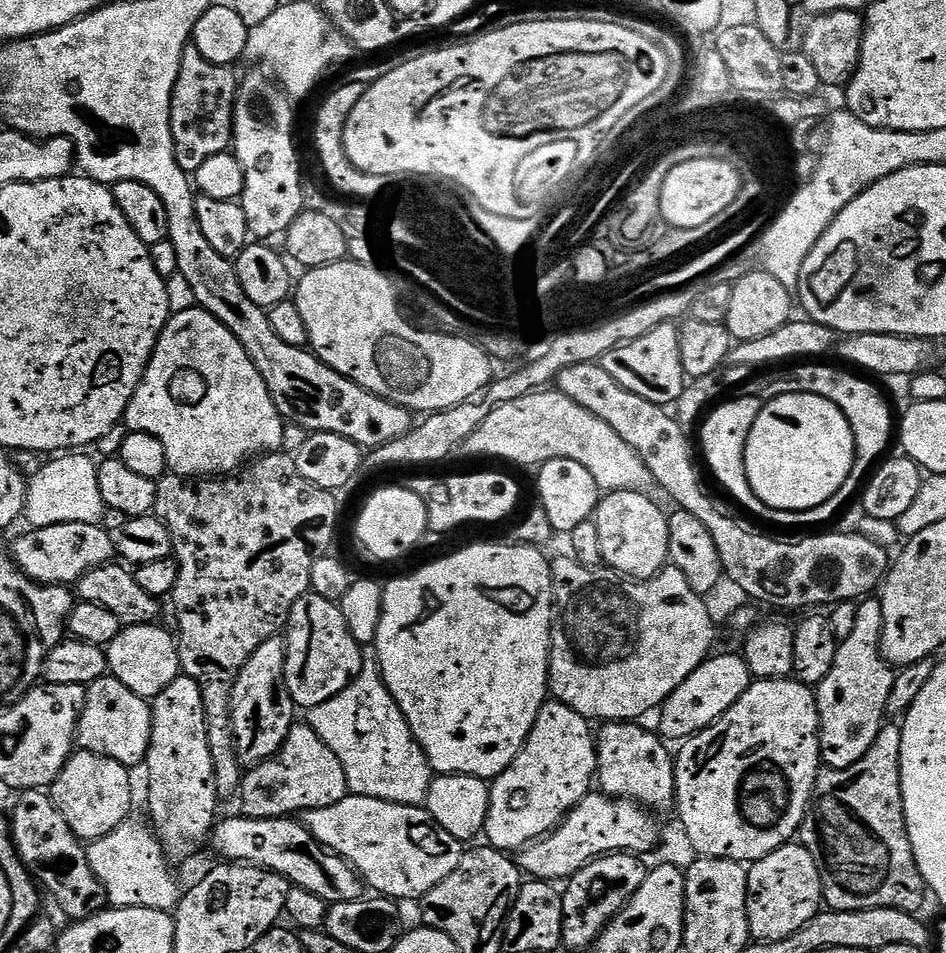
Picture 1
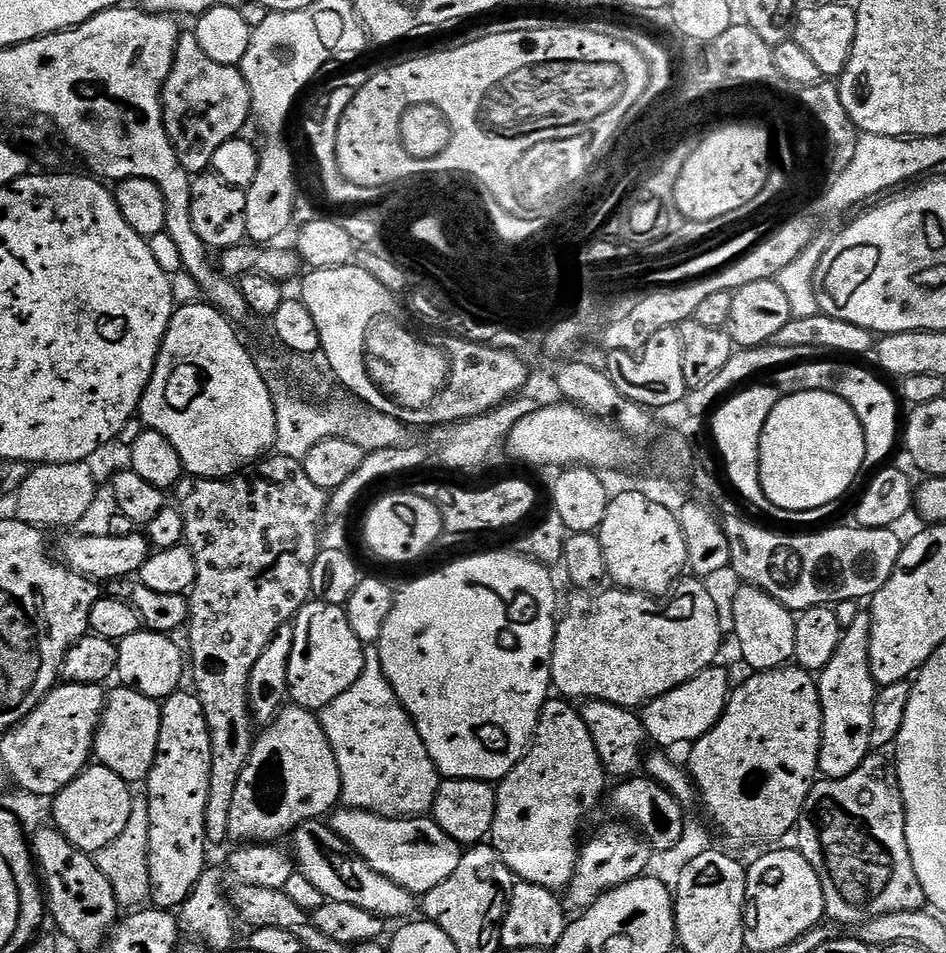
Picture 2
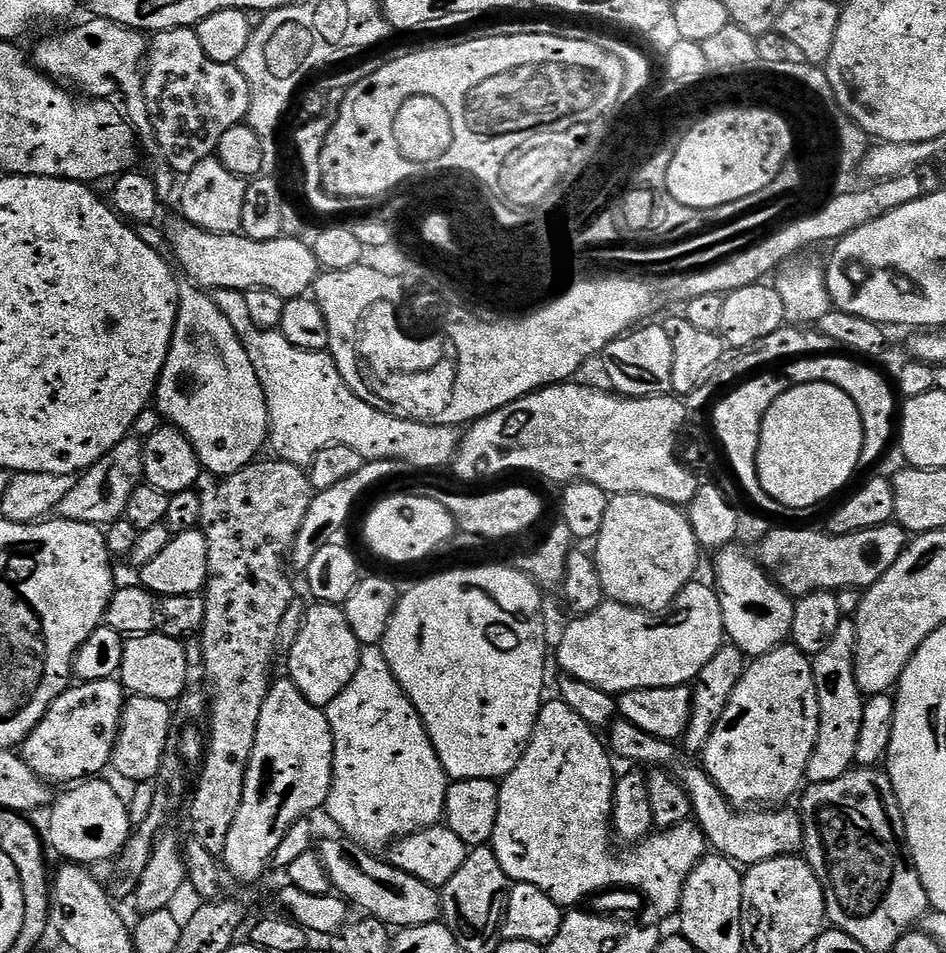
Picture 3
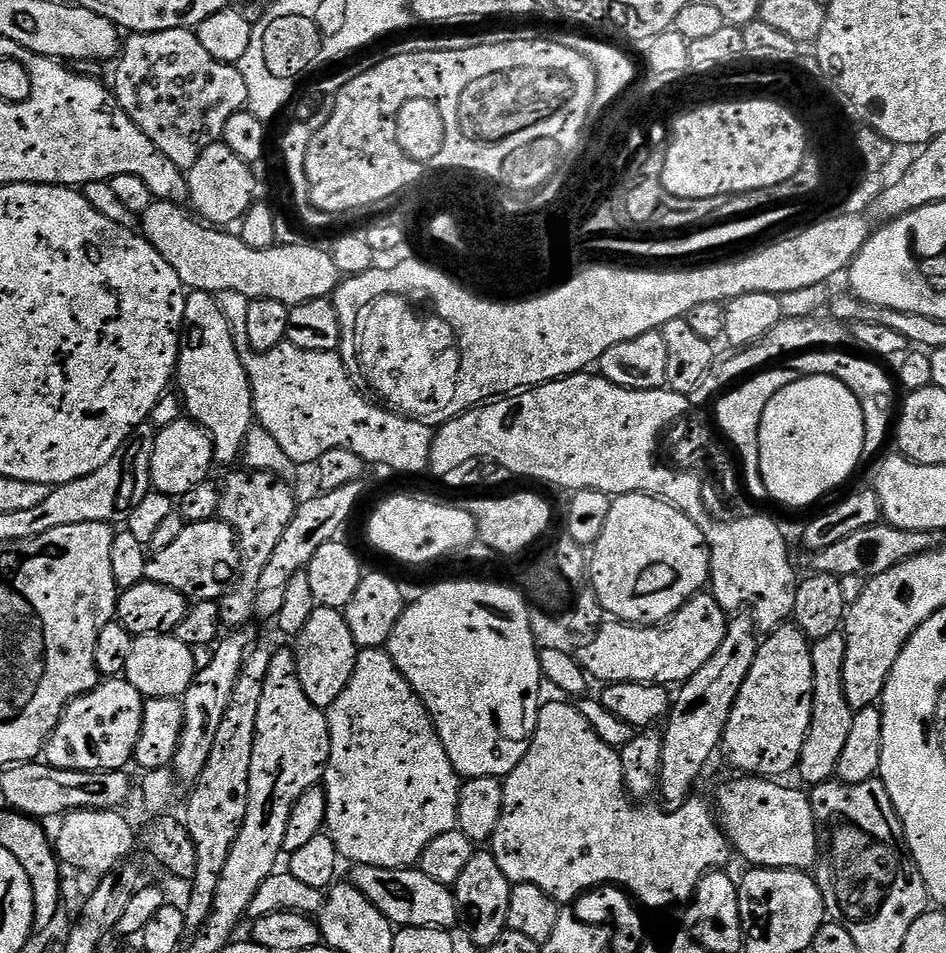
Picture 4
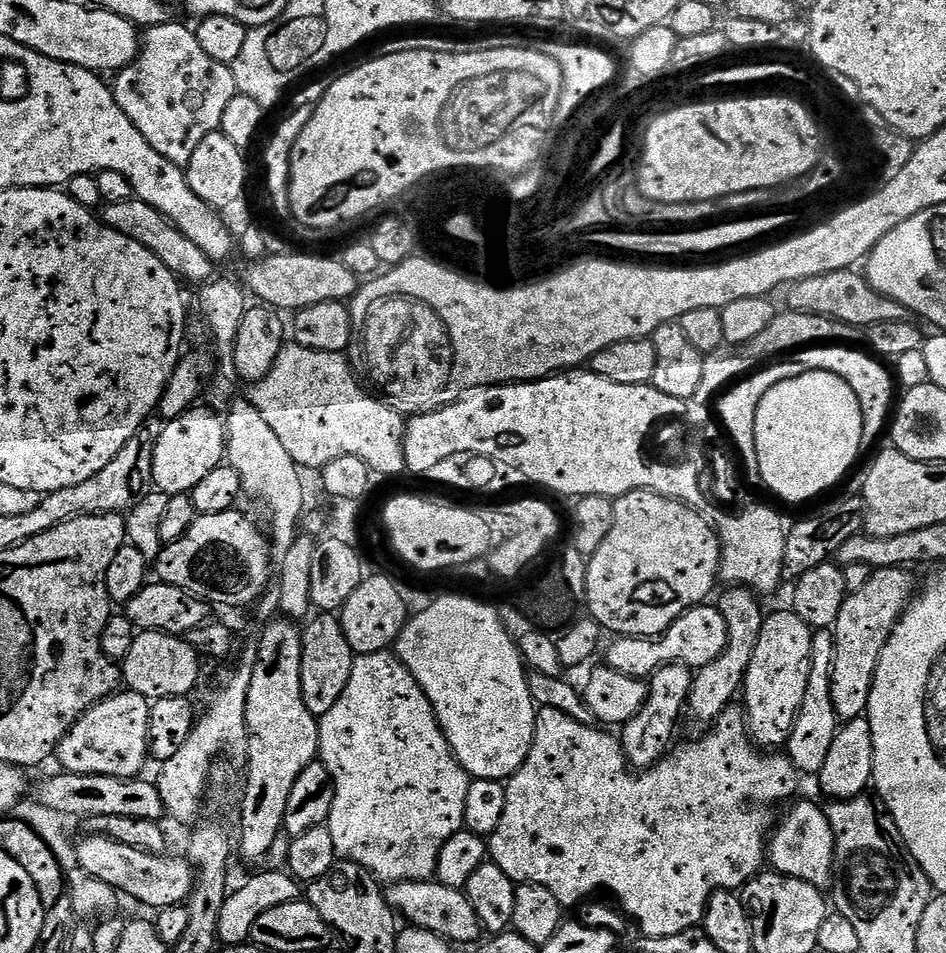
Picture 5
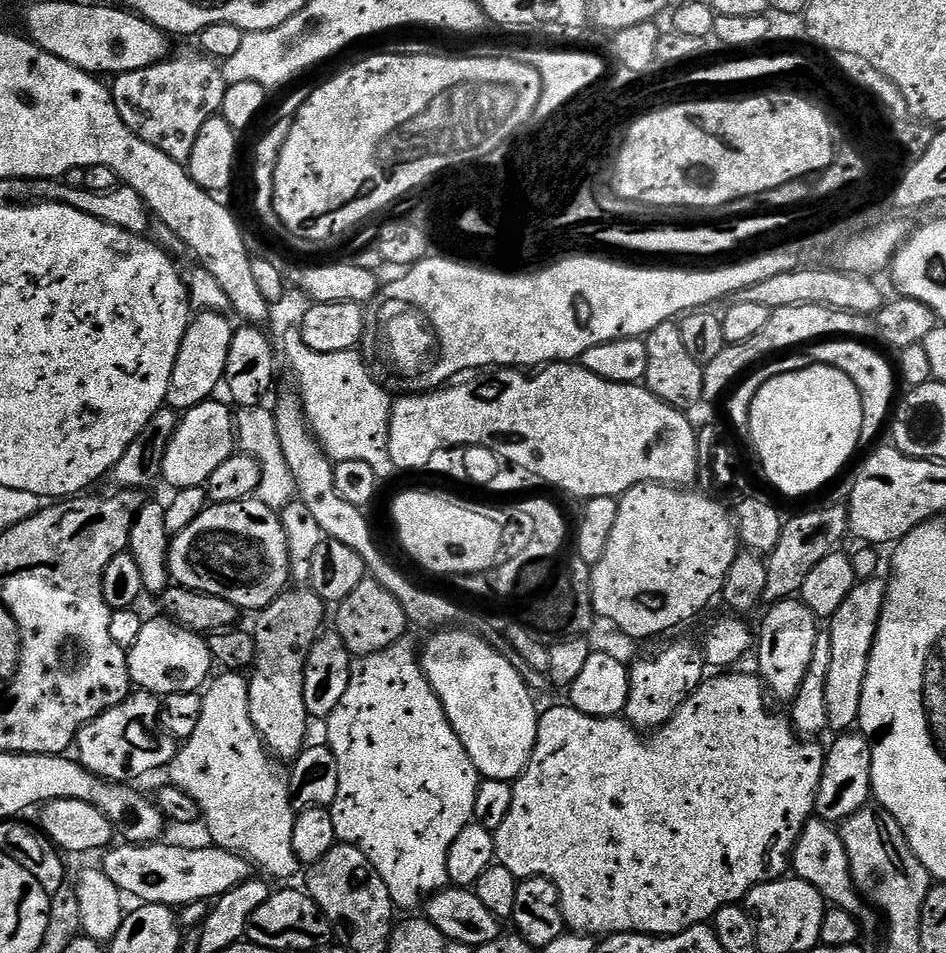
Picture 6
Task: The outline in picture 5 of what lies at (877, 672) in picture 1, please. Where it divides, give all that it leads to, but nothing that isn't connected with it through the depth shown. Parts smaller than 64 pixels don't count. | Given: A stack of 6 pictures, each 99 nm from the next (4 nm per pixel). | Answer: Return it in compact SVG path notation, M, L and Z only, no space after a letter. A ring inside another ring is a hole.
M816 630L812 634L812 657L810 658L810 682L806 682L806 698L802 698L802 710L794 722L794 730L786 745L786 755L792 761L796 771L805 777L815 777L822 770L834 743L841 721L834 710L834 698L831 697L830 684L834 670L834 646L836 637L831 631Z

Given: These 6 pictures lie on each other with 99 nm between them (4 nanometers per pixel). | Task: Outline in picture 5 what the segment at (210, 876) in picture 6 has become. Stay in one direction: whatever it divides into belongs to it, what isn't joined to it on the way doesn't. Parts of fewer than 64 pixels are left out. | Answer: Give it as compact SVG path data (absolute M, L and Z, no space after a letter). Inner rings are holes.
M88 834L85 837L84 841L75 845L79 871L106 882L117 893L124 895L125 892L126 895L141 900L151 910L185 903L192 895L196 874L193 865L183 855L143 852L134 846L126 846L118 840L99 834Z

